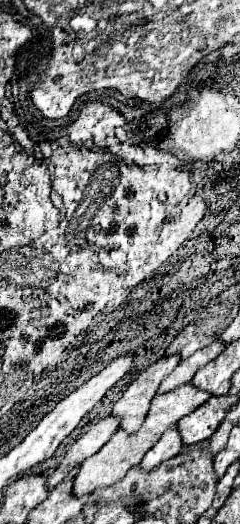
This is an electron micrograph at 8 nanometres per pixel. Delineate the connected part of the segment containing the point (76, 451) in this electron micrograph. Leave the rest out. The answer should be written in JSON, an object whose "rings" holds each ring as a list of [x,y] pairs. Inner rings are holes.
{"rings":[[[114,415],[90,425],[88,431],[78,441],[68,445],[68,451],[66,451],[66,455],[62,455],[58,469],[54,473],[46,475],[48,487],[50,489],[56,487],[76,465],[80,465],[84,459],[98,453],[102,449],[102,445],[116,433],[118,425],[120,425],[120,417],[114,417]]]}

